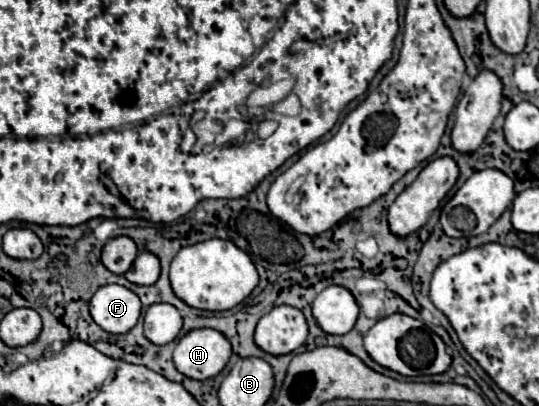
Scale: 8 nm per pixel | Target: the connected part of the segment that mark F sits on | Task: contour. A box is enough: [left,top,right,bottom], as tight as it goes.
[90,284,140,334]

